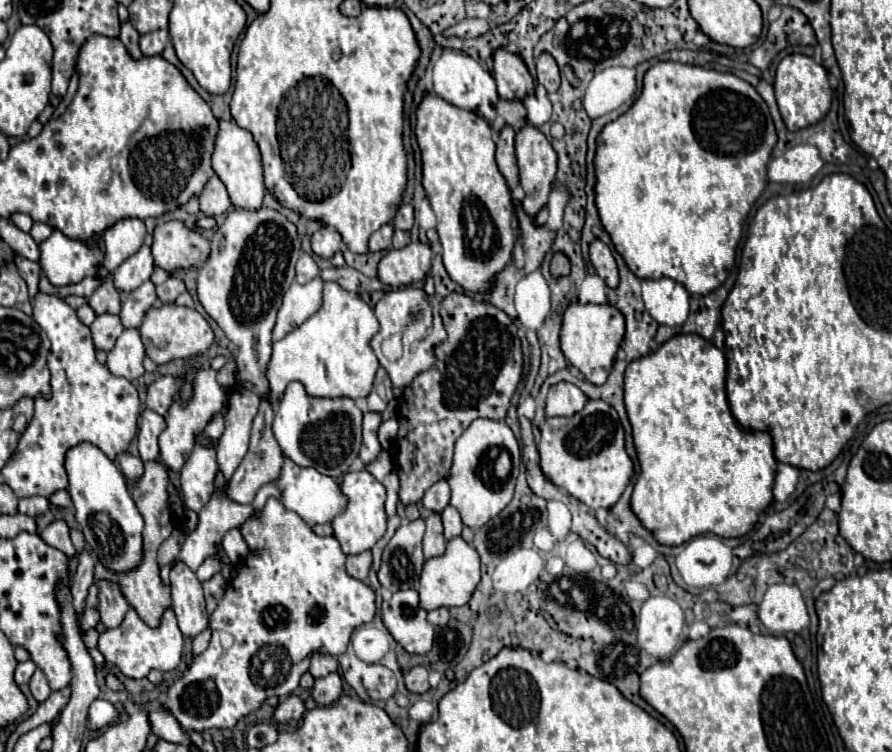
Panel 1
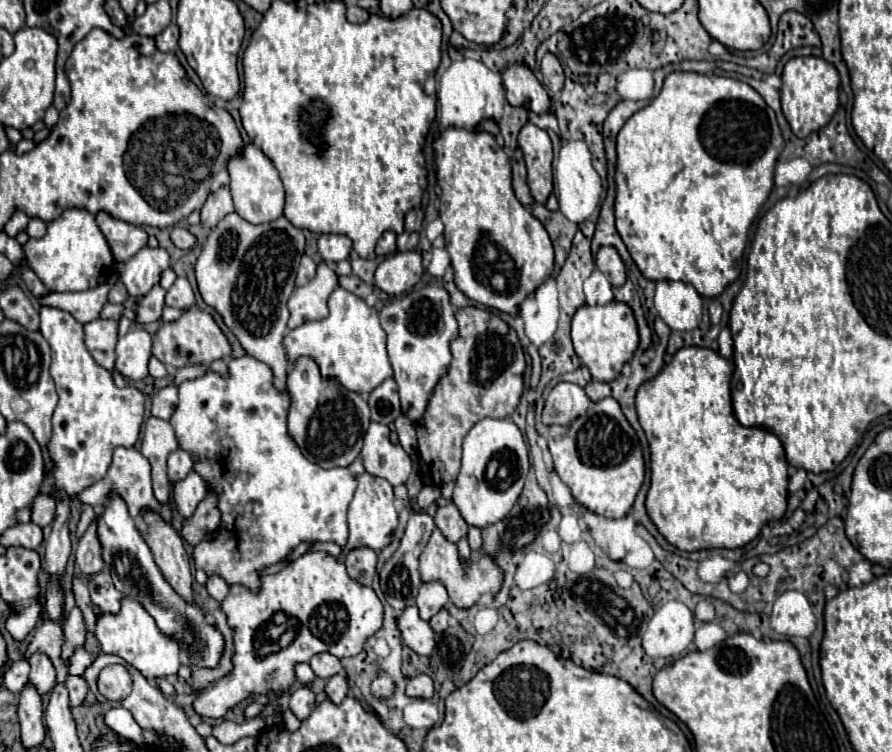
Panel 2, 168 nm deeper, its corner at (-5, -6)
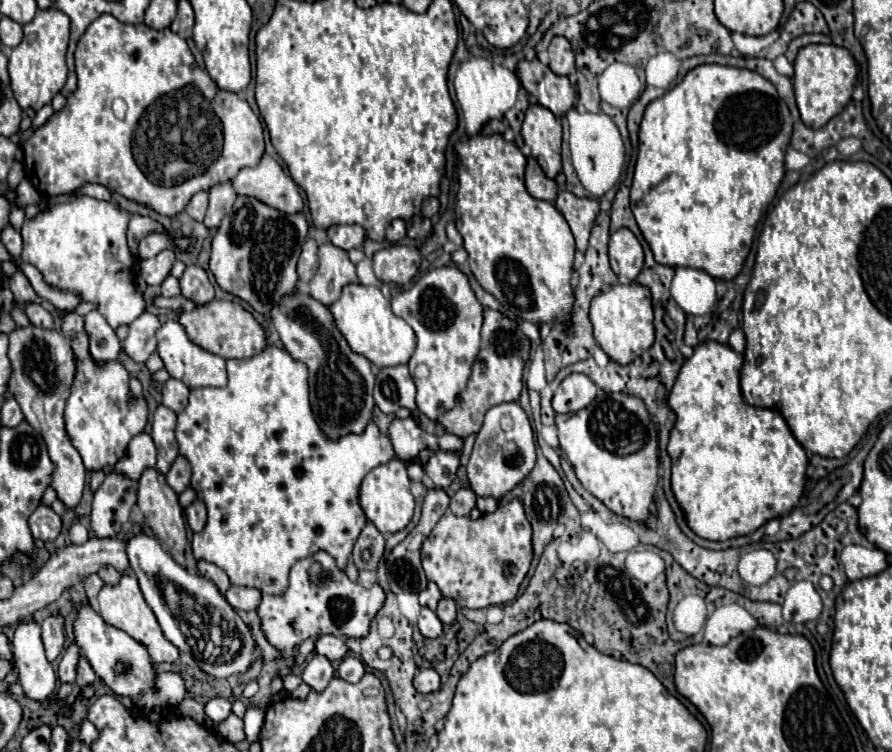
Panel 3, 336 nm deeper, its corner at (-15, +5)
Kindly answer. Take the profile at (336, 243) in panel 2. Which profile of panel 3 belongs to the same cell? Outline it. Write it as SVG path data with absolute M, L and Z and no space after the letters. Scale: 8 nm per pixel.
M346 224L346 226L332 226L328 228L328 240L342 248L342 250L352 250L352 248L362 248L366 238L366 232L358 224Z

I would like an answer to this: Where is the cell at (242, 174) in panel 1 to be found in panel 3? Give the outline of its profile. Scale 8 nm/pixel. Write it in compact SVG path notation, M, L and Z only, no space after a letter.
M268 154L262 156L256 168L242 168L232 180L232 186L238 194L256 196L284 214L298 214L304 210L304 200L298 186Z

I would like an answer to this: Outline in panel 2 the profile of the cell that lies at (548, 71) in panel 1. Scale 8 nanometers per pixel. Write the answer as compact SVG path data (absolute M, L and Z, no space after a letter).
M546 53L540 63L540 75L542 75L542 85L554 93L564 89L564 71L558 63L558 59L552 53Z

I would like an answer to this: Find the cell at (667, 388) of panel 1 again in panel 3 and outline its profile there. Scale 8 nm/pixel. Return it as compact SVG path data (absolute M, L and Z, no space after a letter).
M720 342L698 344L694 348L694 356L684 362L684 368L680 368L680 376L676 378L676 384L672 388L672 396L668 396L670 408L678 414L676 424L672 428L672 434L670 434L670 444L668 444L668 454L672 456L672 490L674 490L674 496L676 496L678 504L680 504L680 508L686 512L688 526L698 536L708 538L708 540L730 540L730 538L736 538L736 536L744 536L744 534L754 532L756 528L760 528L768 520L788 514L798 504L798 500L800 500L800 496L804 492L804 482L806 482L806 466L808 466L806 450L798 444L798 440L790 432L790 428L788 428L786 420L782 418L782 414L778 410L772 410L772 408L750 406L744 400L742 390L740 390L740 368L742 368L742 364L744 364L744 356L740 352L736 352L736 350L732 350L726 344L720 344Z

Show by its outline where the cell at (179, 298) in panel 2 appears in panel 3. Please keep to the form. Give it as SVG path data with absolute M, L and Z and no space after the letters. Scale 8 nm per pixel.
M196 264L186 266L184 276L180 278L180 288L186 298L190 298L198 304L206 304L206 302L214 300L214 286L210 284L206 270L202 270Z

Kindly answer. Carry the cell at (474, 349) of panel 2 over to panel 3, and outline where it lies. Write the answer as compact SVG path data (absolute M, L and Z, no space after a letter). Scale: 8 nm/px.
M484 310L484 324L482 324L482 348L478 360L472 368L470 380L466 390L456 398L456 408L440 416L440 424L460 438L466 438L472 432L478 432L484 420L484 414L502 402L516 402L522 390L522 370L530 354L530 340L518 328L516 322L502 316L496 310Z

